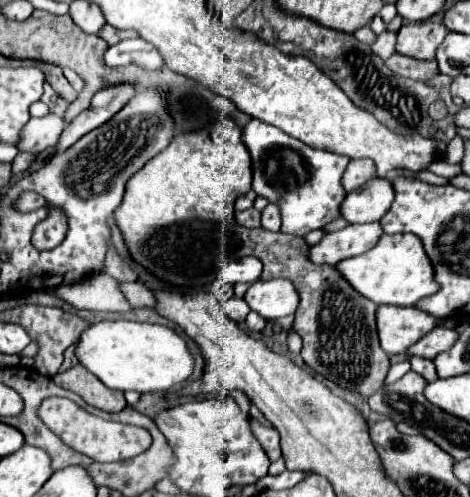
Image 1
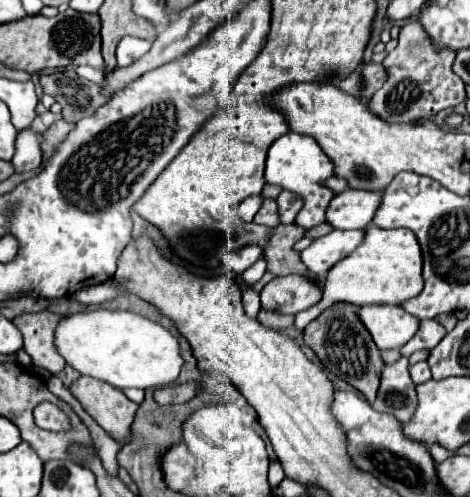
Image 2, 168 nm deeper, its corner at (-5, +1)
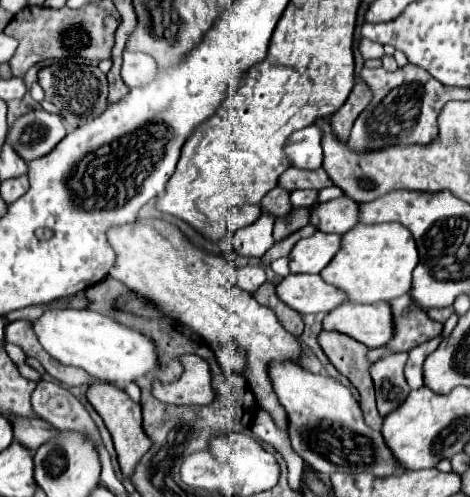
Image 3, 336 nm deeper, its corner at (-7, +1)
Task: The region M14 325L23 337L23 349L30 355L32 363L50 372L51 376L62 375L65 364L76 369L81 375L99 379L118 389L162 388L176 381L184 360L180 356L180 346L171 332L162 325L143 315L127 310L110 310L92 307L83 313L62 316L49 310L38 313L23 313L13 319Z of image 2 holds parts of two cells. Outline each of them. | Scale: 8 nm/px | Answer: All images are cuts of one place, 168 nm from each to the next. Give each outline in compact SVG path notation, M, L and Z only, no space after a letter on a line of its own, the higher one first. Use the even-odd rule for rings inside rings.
M92 307L83 313L63 316L54 328L54 346L62 355L65 364L76 369L81 375L99 379L118 389L126 388L162 388L176 381L184 360L180 356L180 346L171 332L162 325L147 319L143 315L127 310L110 310Z
M44 310L38 313L23 313L13 319L14 325L22 334L24 351L30 355L34 365L50 372L51 376L62 375L65 368L64 358L58 354L56 346L54 346L54 328L61 318L63 318L62 314Z

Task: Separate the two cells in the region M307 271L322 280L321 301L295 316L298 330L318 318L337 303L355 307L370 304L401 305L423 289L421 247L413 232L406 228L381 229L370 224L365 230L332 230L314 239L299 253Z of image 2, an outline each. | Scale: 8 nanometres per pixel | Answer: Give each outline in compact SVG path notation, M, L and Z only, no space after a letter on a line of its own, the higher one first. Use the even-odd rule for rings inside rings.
M370 224L364 230L362 242L350 255L335 263L322 279L321 301L295 316L294 326L298 330L318 318L337 303L355 307L370 304L401 305L406 299L415 297L423 289L421 247L413 232L406 228L381 229Z
M336 229L323 237L317 237L299 253L302 264L307 271L316 276L316 279L322 280L335 263L358 247L363 235L364 230Z

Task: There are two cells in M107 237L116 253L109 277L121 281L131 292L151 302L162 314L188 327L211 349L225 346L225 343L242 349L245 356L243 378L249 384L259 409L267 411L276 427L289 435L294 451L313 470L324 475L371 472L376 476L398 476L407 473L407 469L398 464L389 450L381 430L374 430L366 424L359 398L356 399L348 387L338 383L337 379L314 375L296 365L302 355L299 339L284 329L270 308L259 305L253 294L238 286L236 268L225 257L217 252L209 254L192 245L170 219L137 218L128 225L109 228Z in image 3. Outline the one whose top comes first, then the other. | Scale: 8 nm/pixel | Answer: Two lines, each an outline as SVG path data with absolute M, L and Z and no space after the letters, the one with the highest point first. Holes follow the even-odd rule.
M137 218L128 225L109 228L107 237L116 253L116 261L109 271L109 277L121 281L131 292L151 302L162 314L188 327L211 349L225 346L225 343L235 344L242 349L245 356L243 378L249 384L259 409L267 411L276 427L289 434L288 414L285 414L284 406L281 406L273 390L269 367L273 362L298 363L302 347L299 339L284 329L270 308L259 305L253 294L238 286L235 266L217 252L209 254L192 245L170 219Z
M290 362L271 363L269 378L285 414L288 414L291 446L317 473L371 472L376 476L407 473L389 450L381 430L366 424L359 398L356 399L354 393L337 379L314 375Z

